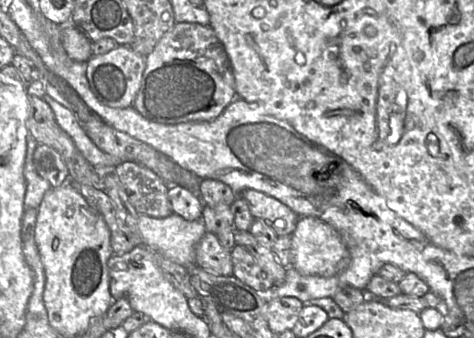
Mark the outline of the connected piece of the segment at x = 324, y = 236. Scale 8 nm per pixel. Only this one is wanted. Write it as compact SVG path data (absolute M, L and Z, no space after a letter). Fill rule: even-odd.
M301 217L292 238L292 266L304 275L330 277L343 271L348 264L349 251L340 233L328 223L315 217Z

